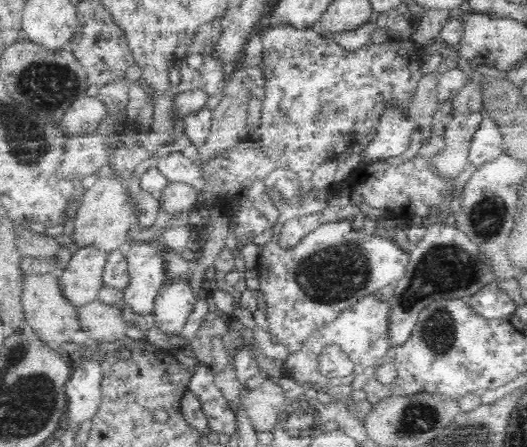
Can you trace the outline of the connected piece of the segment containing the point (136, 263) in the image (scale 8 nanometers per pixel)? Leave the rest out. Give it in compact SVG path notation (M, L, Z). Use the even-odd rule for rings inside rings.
M160 238L152 242L133 242L127 254L129 274L131 274L131 283L123 291L125 294L124 307L130 315L137 320L143 315L151 315L155 309L155 297L159 295L159 289L163 283L170 279L167 275L167 253L171 253L171 247L167 247Z

